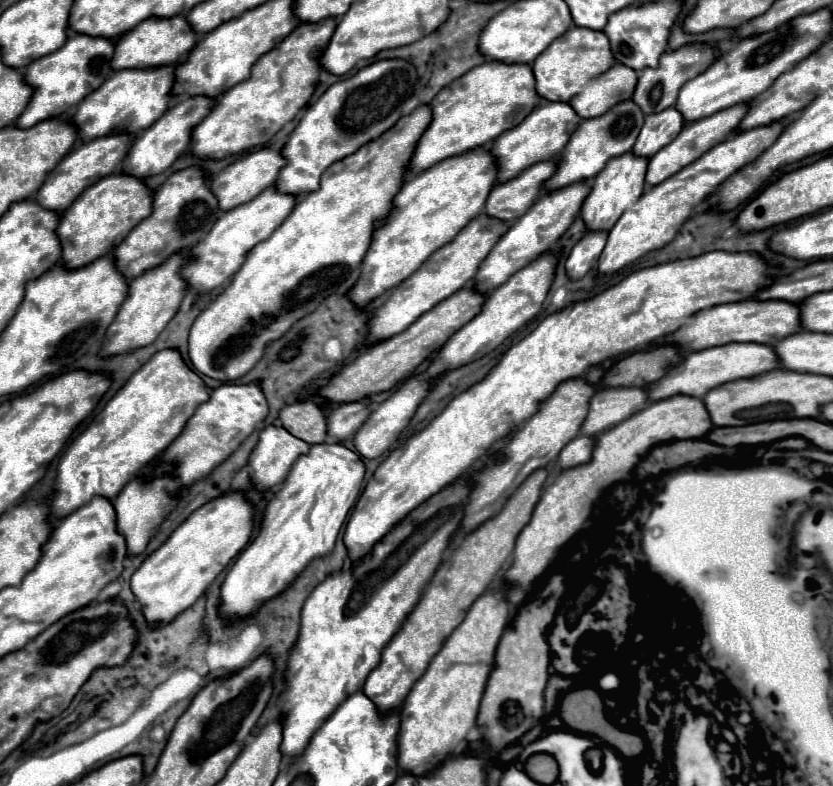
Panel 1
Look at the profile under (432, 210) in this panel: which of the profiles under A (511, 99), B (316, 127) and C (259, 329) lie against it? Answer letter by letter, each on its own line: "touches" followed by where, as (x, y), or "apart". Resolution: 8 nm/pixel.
A: touches (445, 159)
B: apart
C: touches (374, 224)

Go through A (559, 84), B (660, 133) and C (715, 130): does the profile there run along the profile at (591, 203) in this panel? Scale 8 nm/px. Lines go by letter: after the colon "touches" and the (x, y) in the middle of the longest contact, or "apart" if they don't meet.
A: apart
B: touches (638, 155)
C: touches (645, 172)

